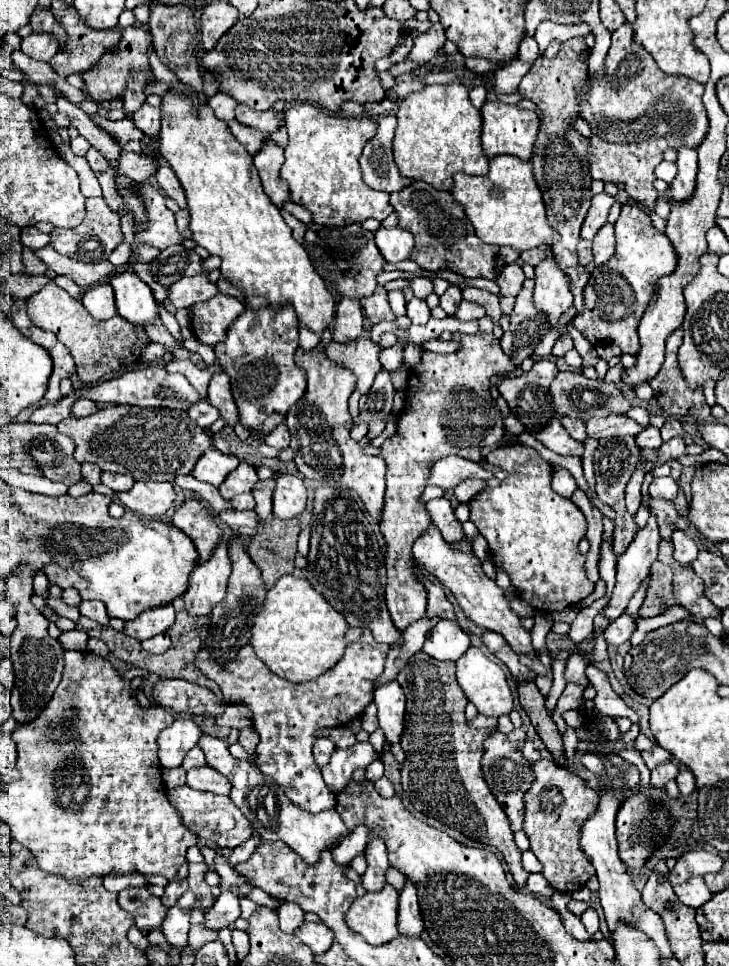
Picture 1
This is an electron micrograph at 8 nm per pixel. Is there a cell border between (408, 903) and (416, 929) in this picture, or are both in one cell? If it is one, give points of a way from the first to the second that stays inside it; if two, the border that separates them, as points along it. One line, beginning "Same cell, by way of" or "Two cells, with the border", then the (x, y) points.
Same cell, by way of (410, 923)

